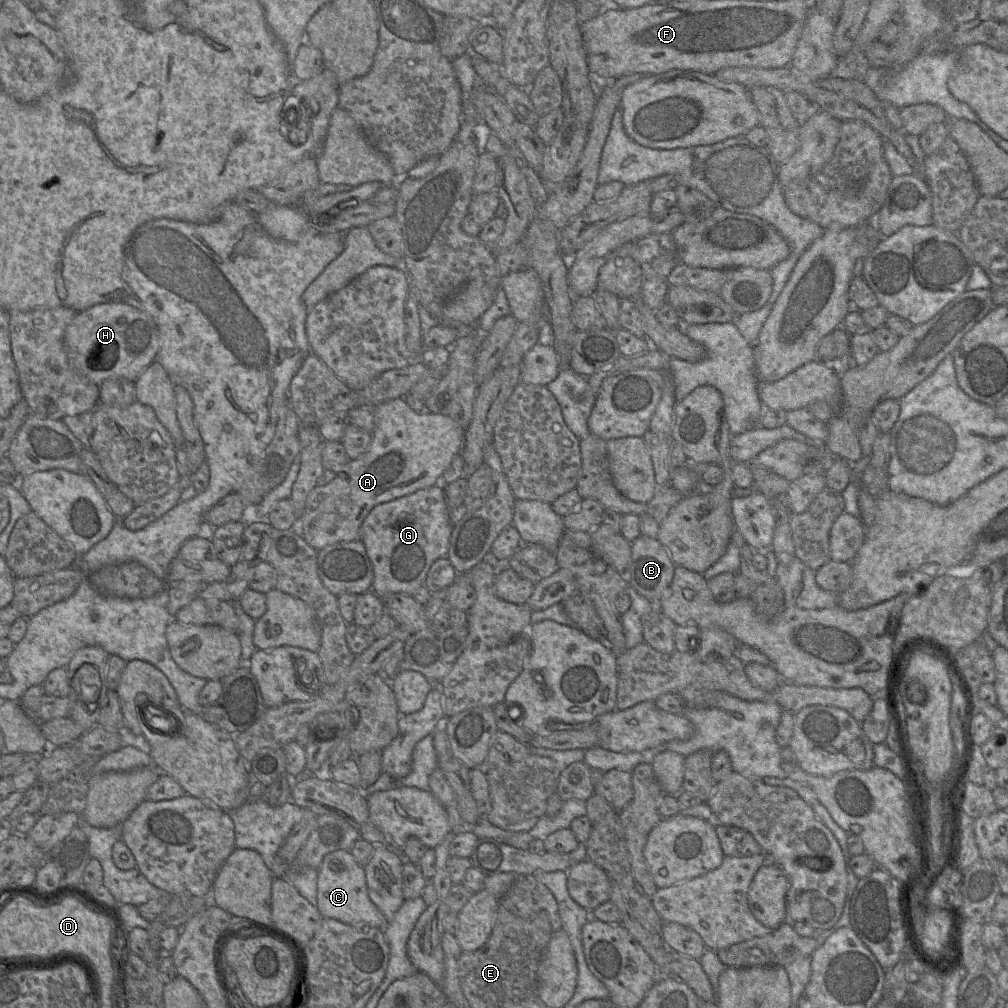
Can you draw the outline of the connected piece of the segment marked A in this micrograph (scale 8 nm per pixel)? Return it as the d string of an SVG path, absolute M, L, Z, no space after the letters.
M404 397L387 401L372 409L375 426L369 450L362 457L339 467L339 472L330 483L316 486L307 498L304 513L297 520L294 531L317 551L335 543L360 540L361 525L375 506L441 484L443 473L463 448L466 430L449 416L429 411L415 412Z

